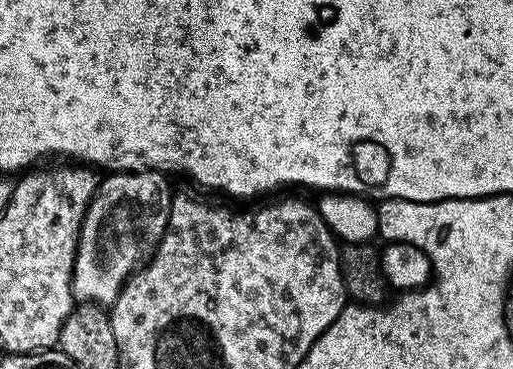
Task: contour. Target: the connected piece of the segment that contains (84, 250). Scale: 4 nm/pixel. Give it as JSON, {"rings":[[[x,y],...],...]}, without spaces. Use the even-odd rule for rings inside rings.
{"rings":[[[143,169],[137,173],[111,172],[99,180],[98,189],[94,192],[94,197],[90,200],[90,206],[82,220],[82,229],[78,232],[78,250],[76,251],[74,274],[72,275],[72,292],[74,293],[75,302],[101,305],[103,307],[113,305],[114,300],[120,295],[120,291],[125,287],[126,280],[130,278],[131,273],[135,272],[153,254],[154,250],[157,249],[160,239],[166,234],[166,224],[170,218],[172,188],[170,189],[170,185],[166,180],[168,180],[168,177],[165,172],[152,169]]]}

